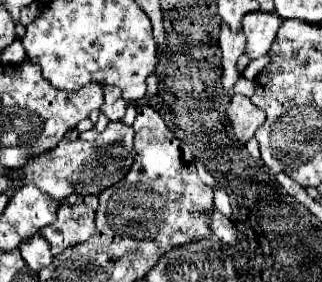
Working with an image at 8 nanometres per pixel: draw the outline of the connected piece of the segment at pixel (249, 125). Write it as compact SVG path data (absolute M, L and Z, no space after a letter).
M232 95L232 101L228 105L228 119L238 141L244 145L254 137L256 129L266 121L266 113L256 105L252 105L248 97Z

